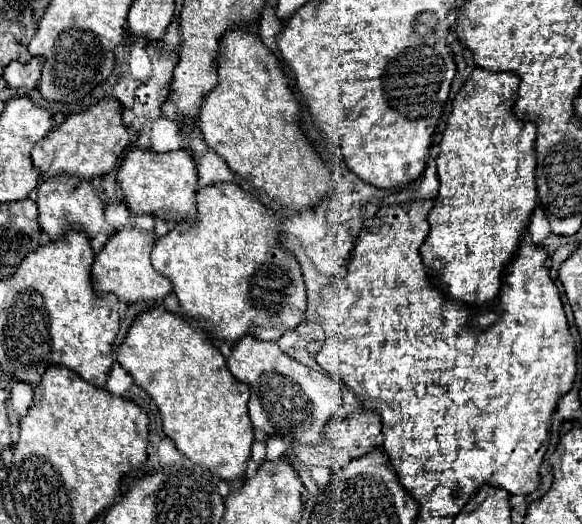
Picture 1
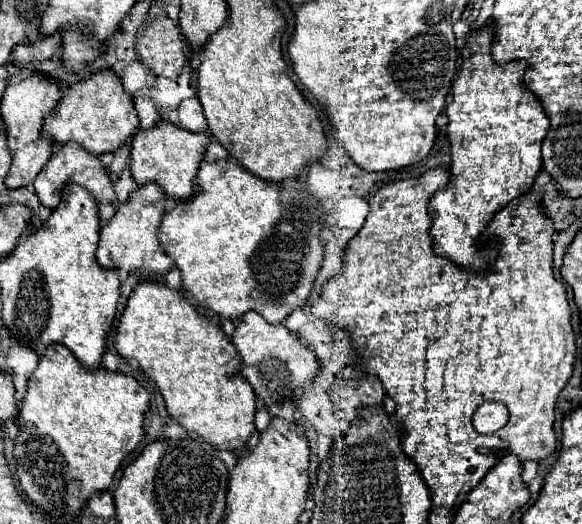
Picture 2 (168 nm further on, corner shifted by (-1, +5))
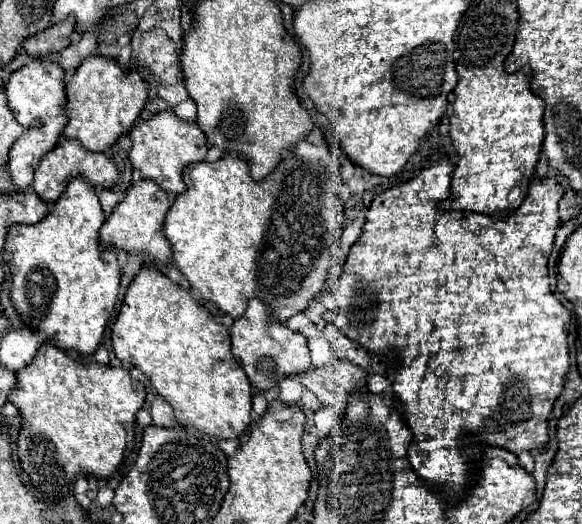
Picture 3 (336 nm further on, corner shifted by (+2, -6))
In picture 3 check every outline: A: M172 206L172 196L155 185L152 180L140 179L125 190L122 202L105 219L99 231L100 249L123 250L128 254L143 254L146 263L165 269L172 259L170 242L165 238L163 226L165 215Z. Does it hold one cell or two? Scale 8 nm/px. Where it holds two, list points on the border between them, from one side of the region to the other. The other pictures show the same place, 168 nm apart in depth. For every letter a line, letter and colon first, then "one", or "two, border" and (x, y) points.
A: one

